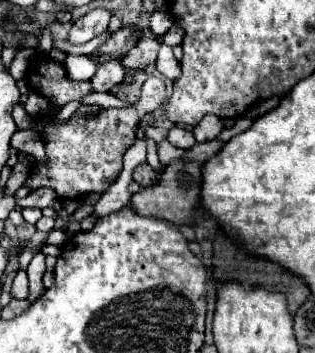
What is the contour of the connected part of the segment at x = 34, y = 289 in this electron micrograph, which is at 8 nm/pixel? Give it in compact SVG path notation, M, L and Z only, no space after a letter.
M37 252L33 256L33 260L27 266L27 274L29 274L29 302L35 302L41 294L43 294L43 274L45 274L45 256L41 252Z

